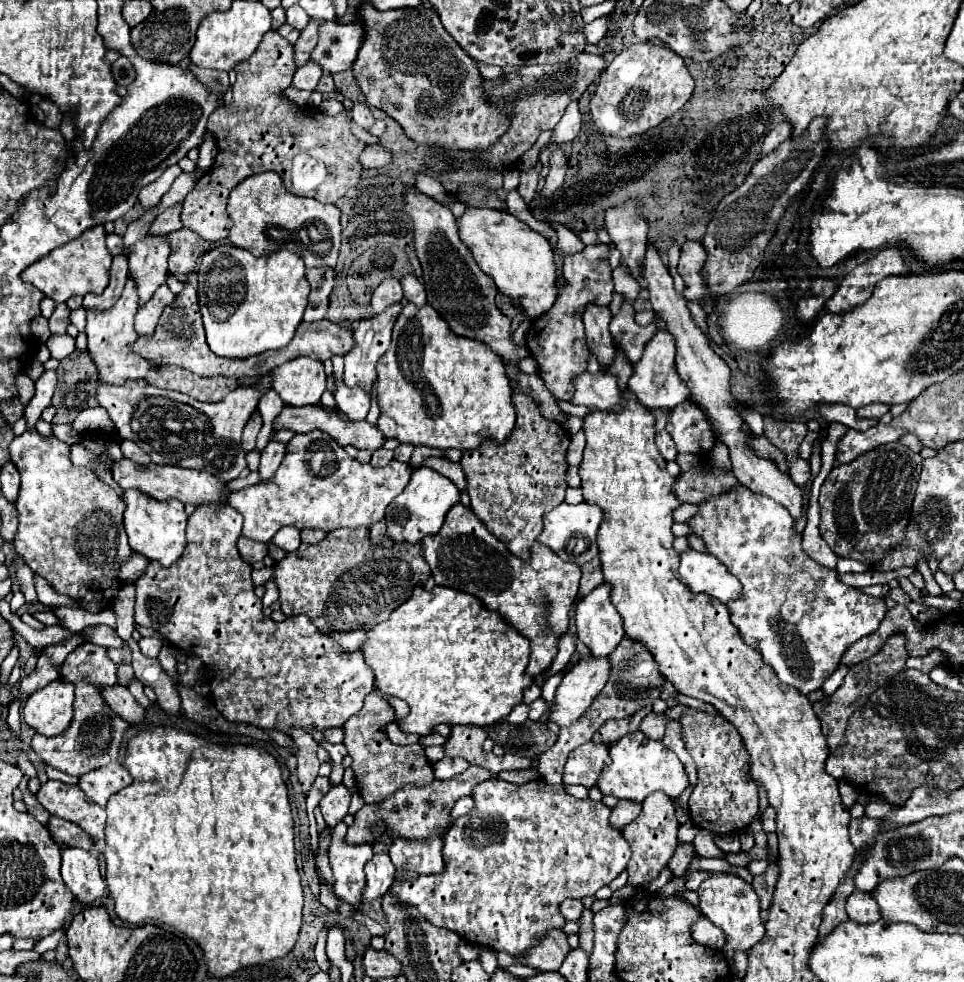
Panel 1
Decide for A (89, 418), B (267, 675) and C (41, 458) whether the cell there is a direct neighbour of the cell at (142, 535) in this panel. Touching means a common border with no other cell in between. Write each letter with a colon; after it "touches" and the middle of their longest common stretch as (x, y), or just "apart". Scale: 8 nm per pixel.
A: apart
B: touches (182, 551)
C: touches (123, 524)

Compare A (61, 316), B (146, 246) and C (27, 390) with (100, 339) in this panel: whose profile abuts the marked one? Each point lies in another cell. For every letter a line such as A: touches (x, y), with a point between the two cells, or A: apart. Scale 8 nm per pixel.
A: apart
B: touches (136, 287)
C: apart

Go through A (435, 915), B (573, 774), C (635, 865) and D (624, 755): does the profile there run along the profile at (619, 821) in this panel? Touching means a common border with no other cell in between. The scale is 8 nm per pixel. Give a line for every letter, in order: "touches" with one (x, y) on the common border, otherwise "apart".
A: touches (610, 822)
B: apart
C: touches (635, 818)
D: touches (630, 799)

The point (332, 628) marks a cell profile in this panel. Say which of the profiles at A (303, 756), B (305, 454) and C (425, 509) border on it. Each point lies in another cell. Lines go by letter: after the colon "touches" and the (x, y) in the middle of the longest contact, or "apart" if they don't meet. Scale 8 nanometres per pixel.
A: apart
B: touches (348, 529)
C: touches (407, 541)

